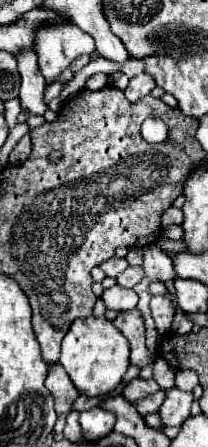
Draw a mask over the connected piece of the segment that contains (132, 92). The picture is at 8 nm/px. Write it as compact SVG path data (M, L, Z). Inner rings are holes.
M141 72L141 74L137 74L137 76L133 76L133 78L129 80L129 86L125 88L125 96L129 98L129 102L137 102L137 100L141 100L143 96L147 96L153 88L155 88L153 78L151 78L149 74Z

